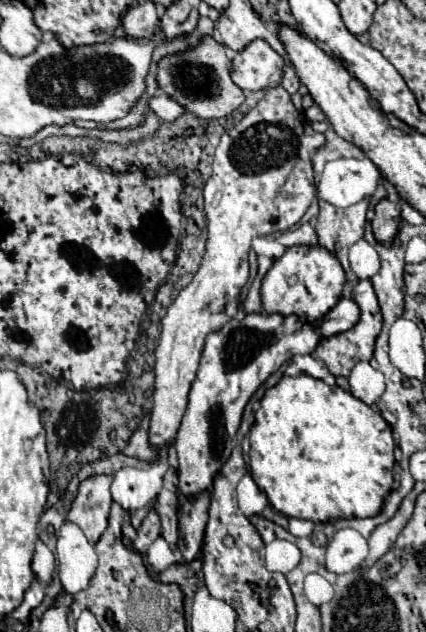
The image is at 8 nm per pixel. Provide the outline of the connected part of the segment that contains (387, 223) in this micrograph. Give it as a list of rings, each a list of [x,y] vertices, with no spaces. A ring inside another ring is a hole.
[[[387,198],[381,200],[375,206],[375,218],[371,220],[375,240],[381,240],[381,244],[389,244],[393,236],[397,236],[397,228],[401,226],[401,208],[395,202],[389,202]]]

